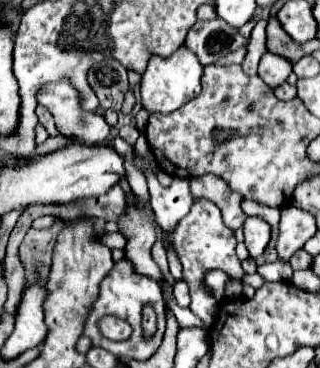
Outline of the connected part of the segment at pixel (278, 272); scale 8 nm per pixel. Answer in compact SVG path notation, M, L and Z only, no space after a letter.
M281 260L258 266L257 272L265 278L267 282L277 282L277 280L289 282L291 276L293 276L291 264L281 264Z

